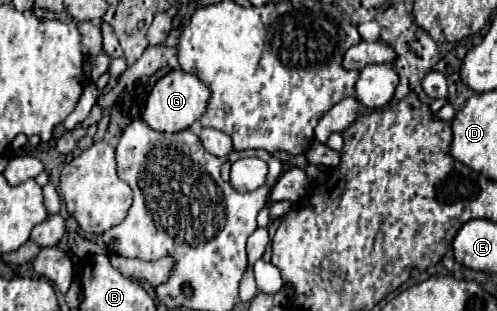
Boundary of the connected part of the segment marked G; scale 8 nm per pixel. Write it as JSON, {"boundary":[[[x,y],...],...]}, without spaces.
{"boundary":[[[176,69],[176,71],[170,71],[168,75],[164,75],[162,79],[156,81],[156,85],[152,87],[152,91],[146,99],[146,109],[142,113],[142,119],[154,131],[176,133],[176,131],[188,129],[206,111],[208,97],[210,97],[210,91],[198,77]]]}

